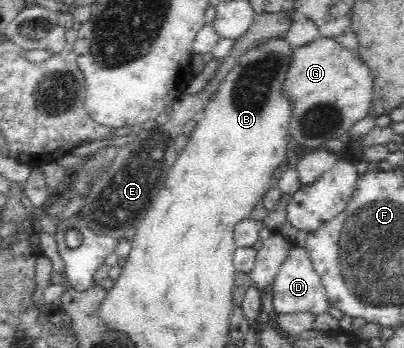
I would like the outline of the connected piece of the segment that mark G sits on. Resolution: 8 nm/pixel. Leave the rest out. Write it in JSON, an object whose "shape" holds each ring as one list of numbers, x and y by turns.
{"shape":[[318,37,312,42,305,44,301,47,293,47,292,58,290,58,290,66,288,66,288,72,286,72,286,80,282,84,282,93,289,97,291,100,291,106,293,112,290,113,290,124,288,124,288,129,290,129,290,136,296,140,296,142,302,144,302,146,308,146,308,148,325,148,325,142,332,138,346,139,348,130,358,122,362,120,365,116,369,116,369,112,372,107,373,100,373,80,370,74,370,69,368,65,360,60,360,55,355,50,346,49,342,47,334,38,330,37]]}

